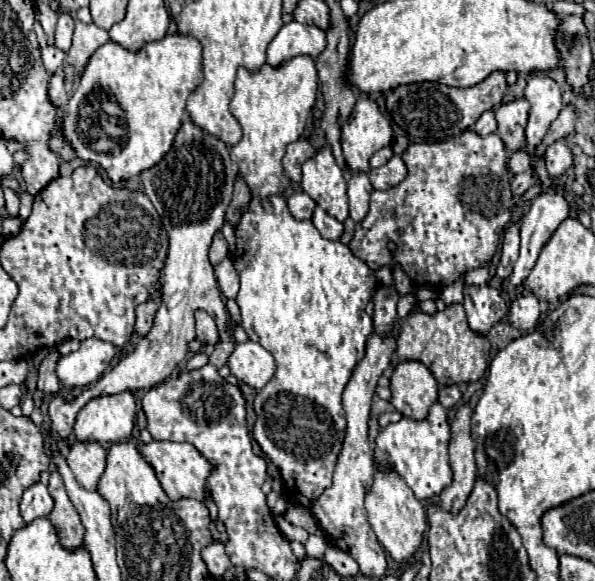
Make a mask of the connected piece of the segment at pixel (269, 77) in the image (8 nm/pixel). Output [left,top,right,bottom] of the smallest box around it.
[230,55,318,199]

